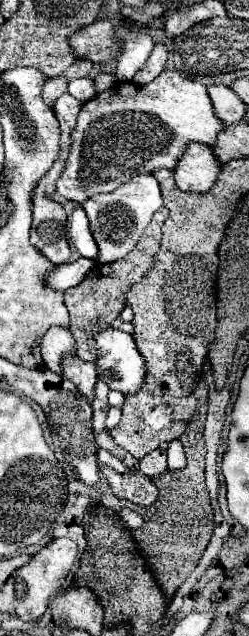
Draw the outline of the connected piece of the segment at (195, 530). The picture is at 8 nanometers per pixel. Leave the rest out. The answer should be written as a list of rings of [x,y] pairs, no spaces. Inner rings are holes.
[[[204,381],[200,387],[188,397],[184,405],[184,421],[186,421],[186,431],[180,435],[180,441],[184,443],[186,451],[186,467],[178,471],[166,471],[164,475],[152,479],[152,483],[158,487],[158,499],[150,507],[140,507],[130,501],[118,501],[118,507],[130,507],[136,511],[142,519],[144,525],[140,529],[134,529],[134,539],[138,541],[138,547],[150,565],[154,577],[158,579],[158,585],[166,593],[166,601],[172,599],[174,591],[182,585],[182,581],[194,571],[194,559],[200,559],[204,549],[208,547],[214,531],[214,509],[210,505],[210,495],[206,487],[206,443],[204,443],[204,421],[206,421],[206,411],[208,411],[208,401],[204,399]],[[188,525],[186,529],[182,529]]]

